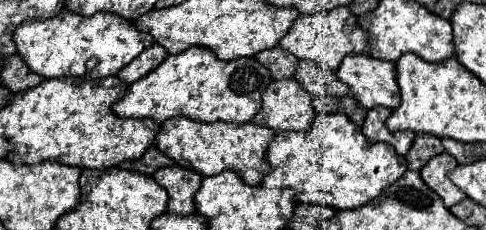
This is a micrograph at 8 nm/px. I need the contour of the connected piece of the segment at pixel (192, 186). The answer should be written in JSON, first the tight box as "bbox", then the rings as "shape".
{"bbox":[154,166,202,214],"shape":[[[182,166],[160,168],[154,174],[154,180],[168,192],[168,212],[170,214],[196,214],[194,192],[198,192],[202,176],[194,170]]]}

